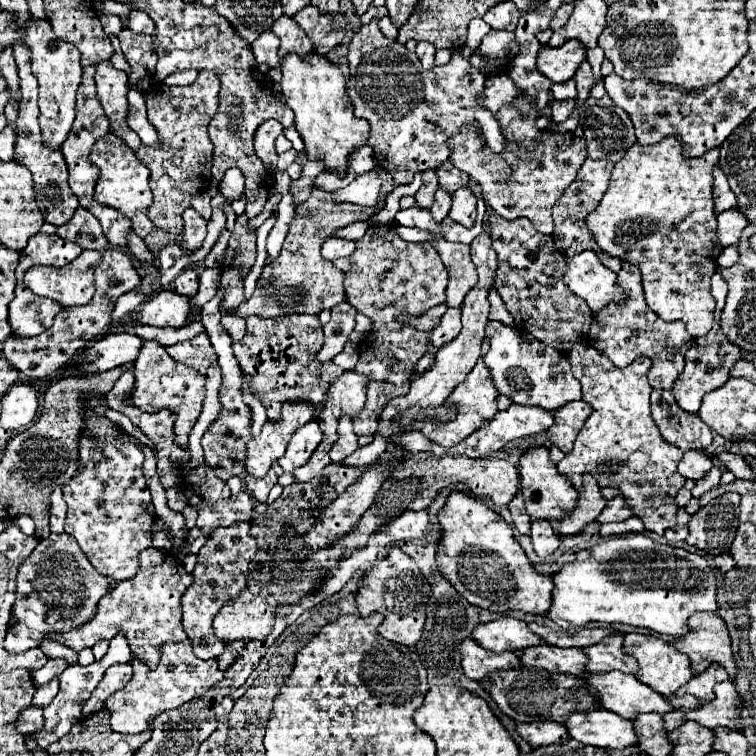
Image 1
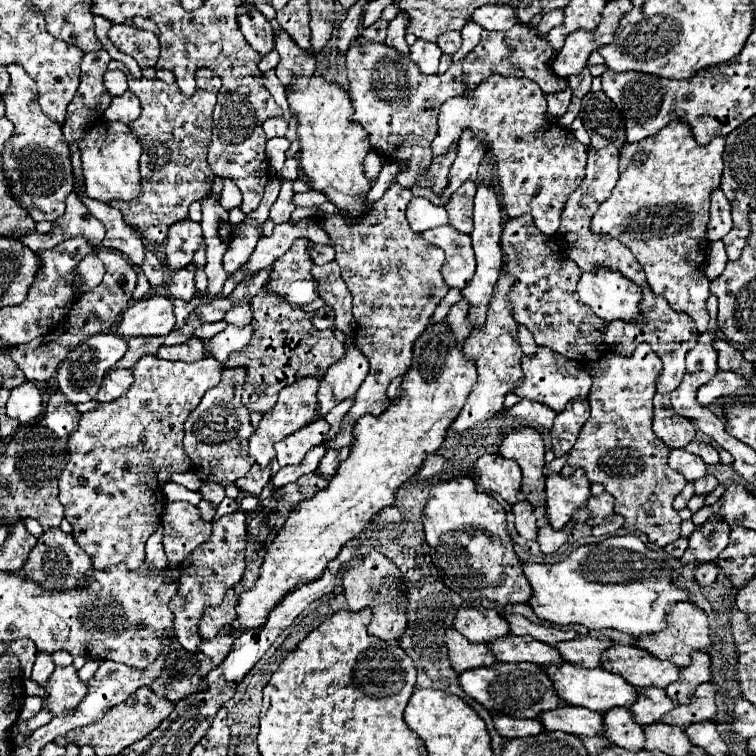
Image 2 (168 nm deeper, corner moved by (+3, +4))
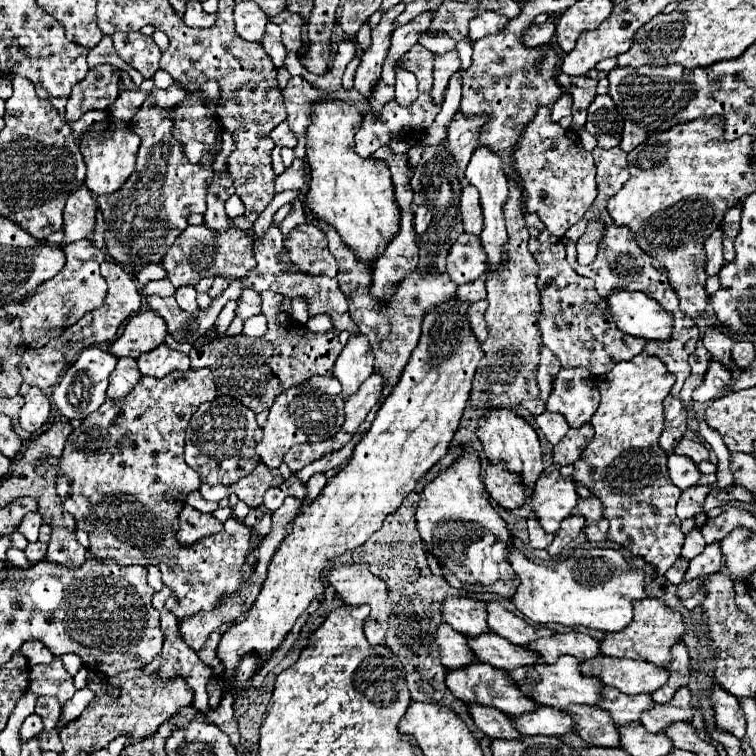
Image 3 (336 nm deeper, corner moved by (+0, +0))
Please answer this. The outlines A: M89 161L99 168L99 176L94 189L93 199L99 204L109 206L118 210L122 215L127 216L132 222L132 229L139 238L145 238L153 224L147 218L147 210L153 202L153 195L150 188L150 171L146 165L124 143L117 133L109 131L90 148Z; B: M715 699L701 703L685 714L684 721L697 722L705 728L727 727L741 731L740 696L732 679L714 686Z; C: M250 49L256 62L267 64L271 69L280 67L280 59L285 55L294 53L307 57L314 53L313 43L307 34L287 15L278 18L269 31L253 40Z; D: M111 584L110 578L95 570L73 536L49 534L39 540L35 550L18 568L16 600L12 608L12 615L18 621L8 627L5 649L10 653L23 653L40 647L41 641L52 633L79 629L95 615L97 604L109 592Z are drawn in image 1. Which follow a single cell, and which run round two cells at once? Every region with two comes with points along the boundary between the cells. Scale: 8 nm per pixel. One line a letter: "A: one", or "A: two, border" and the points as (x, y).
A: one
B: one
C: two, border (270, 28), (279, 41), (278, 56), (280, 58)
D: one

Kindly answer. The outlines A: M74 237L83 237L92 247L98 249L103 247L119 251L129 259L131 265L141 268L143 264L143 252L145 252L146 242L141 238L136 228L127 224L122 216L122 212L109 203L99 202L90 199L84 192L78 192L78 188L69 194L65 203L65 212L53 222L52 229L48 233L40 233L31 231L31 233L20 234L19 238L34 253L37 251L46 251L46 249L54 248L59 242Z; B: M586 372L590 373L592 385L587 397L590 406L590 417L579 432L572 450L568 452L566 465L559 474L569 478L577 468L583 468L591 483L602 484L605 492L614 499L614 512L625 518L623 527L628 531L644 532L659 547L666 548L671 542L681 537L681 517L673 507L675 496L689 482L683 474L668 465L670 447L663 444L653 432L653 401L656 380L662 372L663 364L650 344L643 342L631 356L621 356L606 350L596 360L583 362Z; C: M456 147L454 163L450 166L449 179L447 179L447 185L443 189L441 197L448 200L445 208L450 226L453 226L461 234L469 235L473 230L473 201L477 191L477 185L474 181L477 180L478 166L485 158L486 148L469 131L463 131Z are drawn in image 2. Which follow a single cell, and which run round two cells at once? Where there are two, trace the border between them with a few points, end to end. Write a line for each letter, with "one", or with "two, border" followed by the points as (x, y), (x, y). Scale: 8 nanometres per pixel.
A: two, border (75, 191), (81, 204), (102, 224), (104, 236), (101, 240), (101, 246)
B: one
C: two, border (473, 181), (466, 180), (448, 200)

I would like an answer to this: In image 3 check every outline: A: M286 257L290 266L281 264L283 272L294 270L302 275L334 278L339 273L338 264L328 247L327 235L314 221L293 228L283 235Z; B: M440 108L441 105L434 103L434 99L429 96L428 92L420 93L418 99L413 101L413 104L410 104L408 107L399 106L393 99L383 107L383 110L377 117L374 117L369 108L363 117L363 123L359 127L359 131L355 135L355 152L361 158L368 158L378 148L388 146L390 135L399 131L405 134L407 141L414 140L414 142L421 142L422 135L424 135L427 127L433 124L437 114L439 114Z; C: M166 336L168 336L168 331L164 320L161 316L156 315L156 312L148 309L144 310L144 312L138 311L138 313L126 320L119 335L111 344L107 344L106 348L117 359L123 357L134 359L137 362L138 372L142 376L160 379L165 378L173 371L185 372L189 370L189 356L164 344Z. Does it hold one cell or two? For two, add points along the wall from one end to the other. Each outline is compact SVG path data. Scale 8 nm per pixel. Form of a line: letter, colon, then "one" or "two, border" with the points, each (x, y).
A: one
B: one
C: two, border (163, 343), (161, 342), (150, 351), (147, 351), (136, 361)

